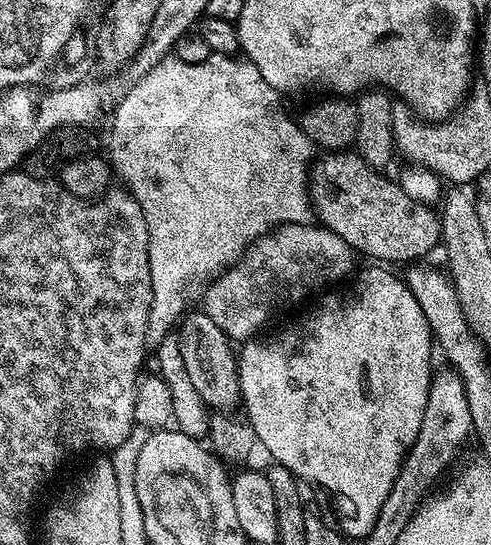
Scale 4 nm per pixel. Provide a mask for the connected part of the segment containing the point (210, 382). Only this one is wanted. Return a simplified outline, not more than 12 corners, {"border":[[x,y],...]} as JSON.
{"border":[[205,312],[176,330],[183,366],[207,407],[242,401],[238,354]]}

